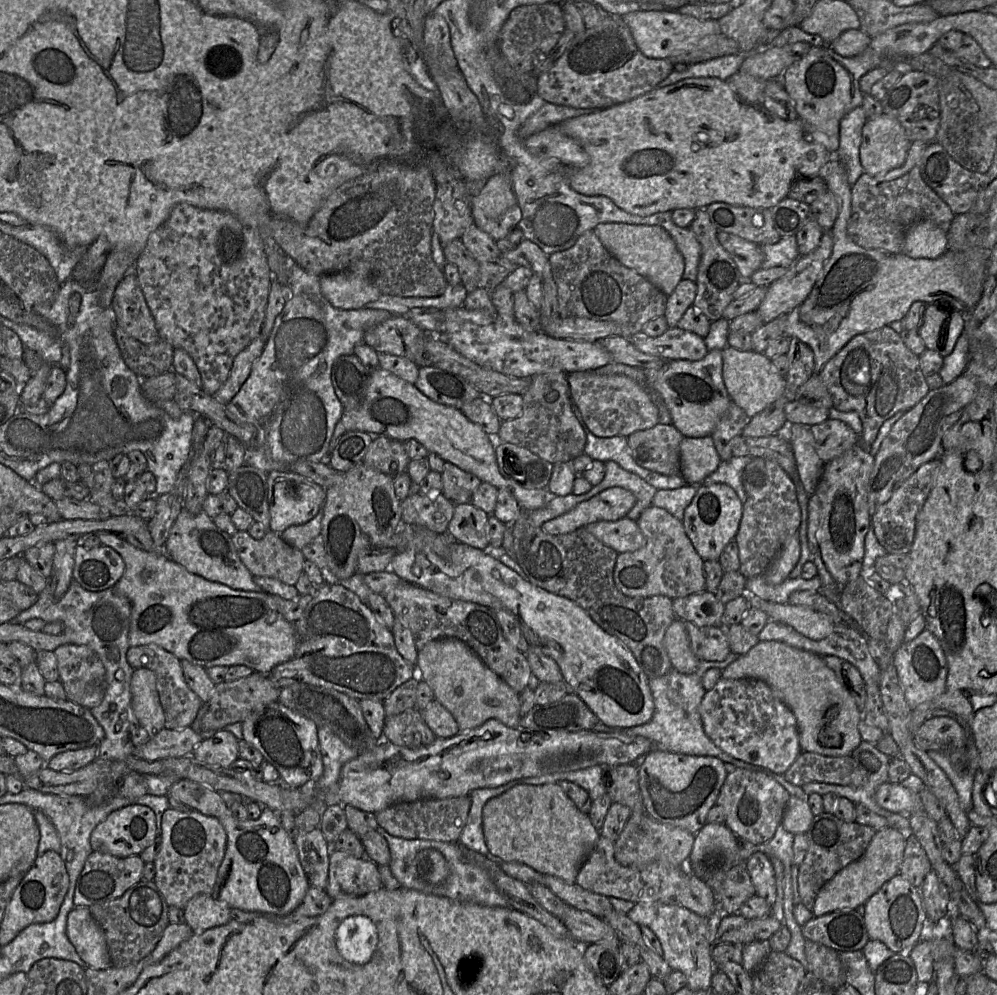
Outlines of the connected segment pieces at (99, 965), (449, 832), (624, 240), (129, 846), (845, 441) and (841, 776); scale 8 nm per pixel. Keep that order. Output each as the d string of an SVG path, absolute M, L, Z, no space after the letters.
M74 907L68 913L66 934L87 968L105 970L111 966L105 935L89 908Z
M469 795L446 799L432 798L414 802L399 802L375 813L375 819L380 828L395 837L457 842L466 824L470 806Z
M621 222L600 223L594 232L603 246L625 267L636 271L669 296L682 280L684 259L669 233L657 225L634 225Z
M130 804L111 812L92 831L90 844L93 851L108 853L125 858L140 855L156 838L156 815L144 804Z
M828 419L810 426L810 430L814 439L815 451L824 464L859 443L859 435L838 420Z
M801 752L783 776L799 787L811 782L860 787L868 781L870 773L851 756L829 757Z

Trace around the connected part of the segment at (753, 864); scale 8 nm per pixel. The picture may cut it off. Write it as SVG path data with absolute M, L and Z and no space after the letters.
M757 851L745 863L755 894L763 898L770 906L773 906L776 900L777 888L774 867L769 857Z

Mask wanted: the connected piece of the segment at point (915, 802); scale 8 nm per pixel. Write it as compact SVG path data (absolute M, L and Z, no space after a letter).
M890 781L877 788L875 798L880 807L889 812L901 814L907 819L912 814L923 810L920 794Z

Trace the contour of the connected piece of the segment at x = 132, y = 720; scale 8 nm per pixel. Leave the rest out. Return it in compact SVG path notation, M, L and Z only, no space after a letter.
M72 582L67 592L58 600L52 601L50 584L37 595L37 601L17 617L7 622L23 625L29 619L41 619L46 623L59 622L62 634L67 636L70 644L85 645L91 648L102 661L107 675L107 689L102 702L90 709L92 715L103 727L105 737L98 744L97 759L106 762L120 762L132 755L135 746L131 741L132 733L140 726L132 708L131 679L134 669L127 662L131 604L113 588L90 592Z

